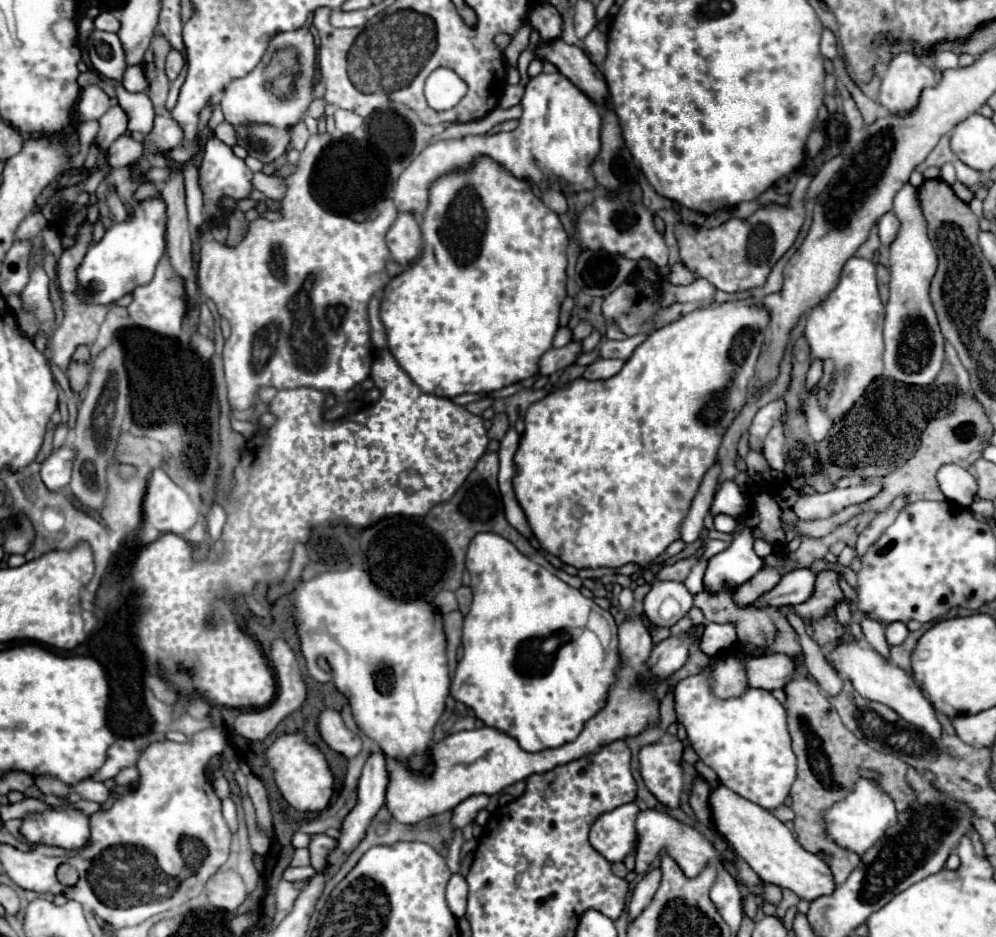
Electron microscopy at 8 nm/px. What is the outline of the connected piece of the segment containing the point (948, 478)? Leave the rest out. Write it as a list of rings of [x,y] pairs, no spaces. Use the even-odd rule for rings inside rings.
[[[946,463],[938,469],[936,479],[948,501],[958,503],[962,507],[968,507],[974,501],[978,485],[976,479],[968,473],[968,469],[954,463]]]

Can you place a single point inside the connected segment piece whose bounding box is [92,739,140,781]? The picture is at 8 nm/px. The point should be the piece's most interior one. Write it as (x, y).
(123, 754)

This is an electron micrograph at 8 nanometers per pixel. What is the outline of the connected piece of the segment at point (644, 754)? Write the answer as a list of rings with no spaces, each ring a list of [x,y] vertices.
[[[682,741],[652,743],[640,749],[640,775],[650,793],[666,807],[678,807],[680,793],[684,791],[682,769],[678,765],[682,757]]]

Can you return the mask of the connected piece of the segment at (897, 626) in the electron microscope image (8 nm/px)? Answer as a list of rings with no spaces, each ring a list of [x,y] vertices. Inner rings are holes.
[[[900,621],[890,623],[886,627],[886,641],[888,641],[888,645],[900,645],[906,639],[906,635],[908,635],[908,627],[904,623],[900,623]]]

